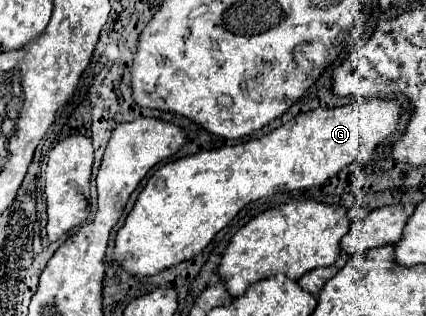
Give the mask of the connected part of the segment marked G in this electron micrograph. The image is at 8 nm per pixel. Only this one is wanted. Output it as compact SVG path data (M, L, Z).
M368 99L356 101L344 107L317 108L294 117L292 121L280 125L268 135L250 139L232 147L220 147L210 151L200 151L196 155L180 157L162 165L146 183L138 195L134 209L128 213L124 225L116 233L114 241L114 259L116 263L134 277L150 277L168 267L174 267L190 257L198 255L212 237L224 229L240 209L250 201L270 197L280 191L294 191L304 187L322 185L326 179L334 177L342 167L350 163L360 163L365 167L370 163L374 149L382 143L398 125L402 107L396 101Z

